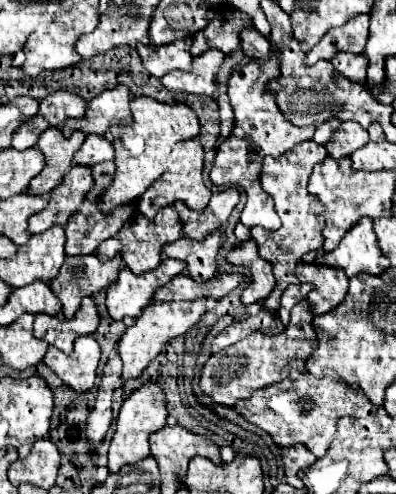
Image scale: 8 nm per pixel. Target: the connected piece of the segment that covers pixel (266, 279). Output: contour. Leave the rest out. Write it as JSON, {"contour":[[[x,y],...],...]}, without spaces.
{"contour":[[[262,260],[260,266],[248,266],[250,274],[252,274],[252,282],[250,286],[242,292],[242,302],[244,304],[254,304],[254,302],[262,302],[268,298],[268,294],[274,290],[274,274],[272,274],[272,266]]]}

